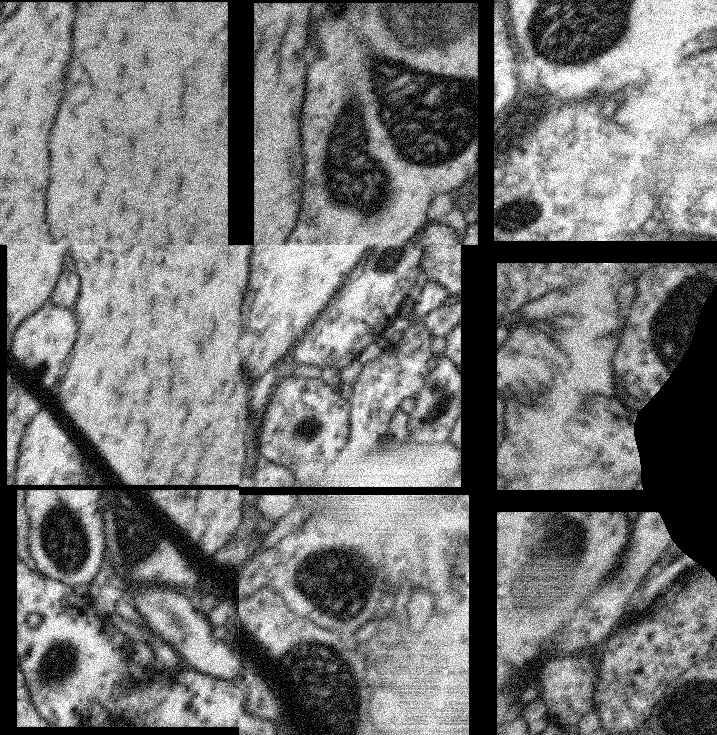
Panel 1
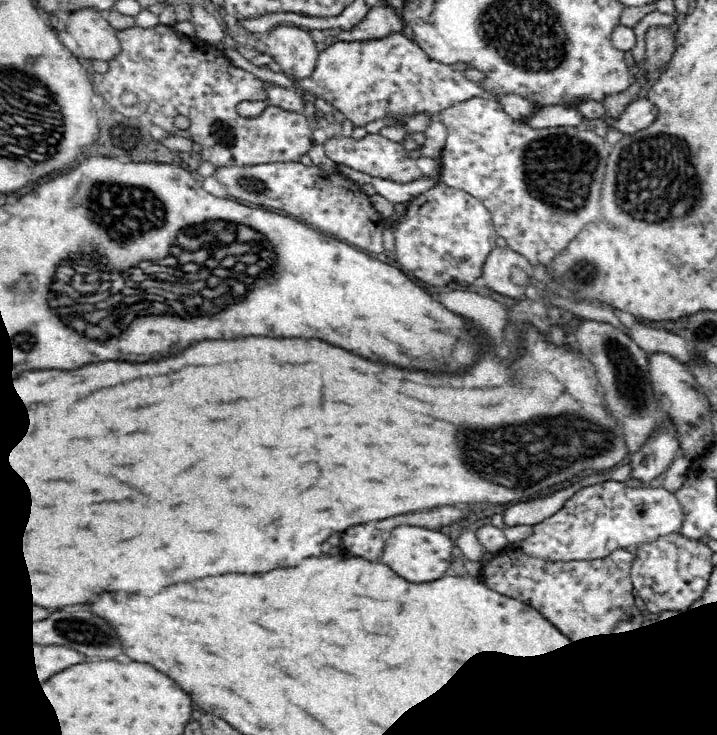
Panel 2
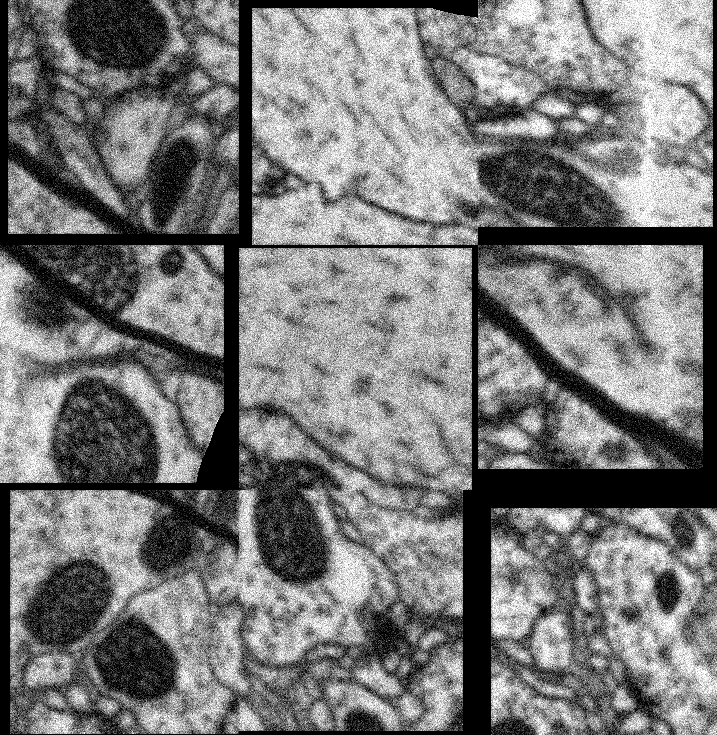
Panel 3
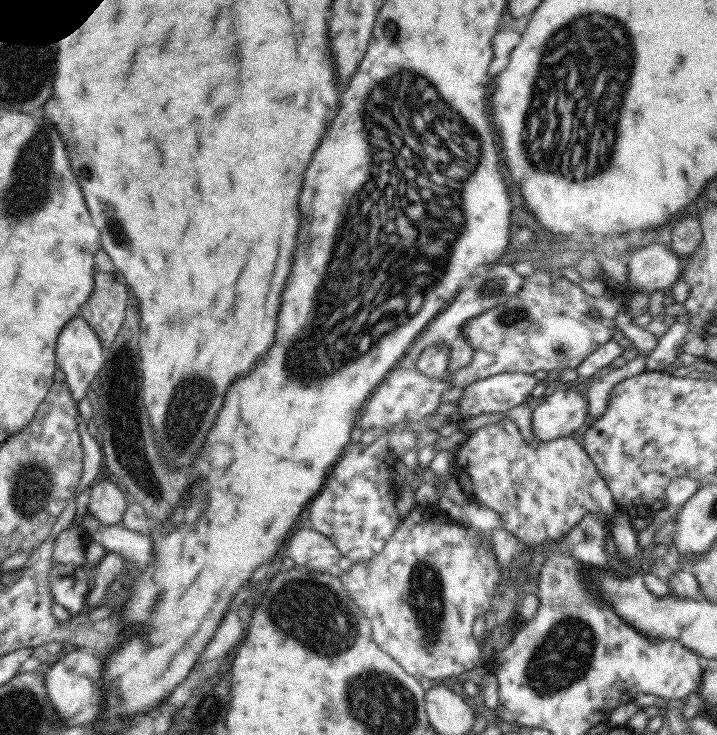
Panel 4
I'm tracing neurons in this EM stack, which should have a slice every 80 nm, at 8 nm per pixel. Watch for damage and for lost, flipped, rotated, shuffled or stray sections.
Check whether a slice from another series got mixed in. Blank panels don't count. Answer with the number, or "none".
none

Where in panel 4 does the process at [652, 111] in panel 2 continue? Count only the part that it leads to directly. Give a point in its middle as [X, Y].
[447, 713]

